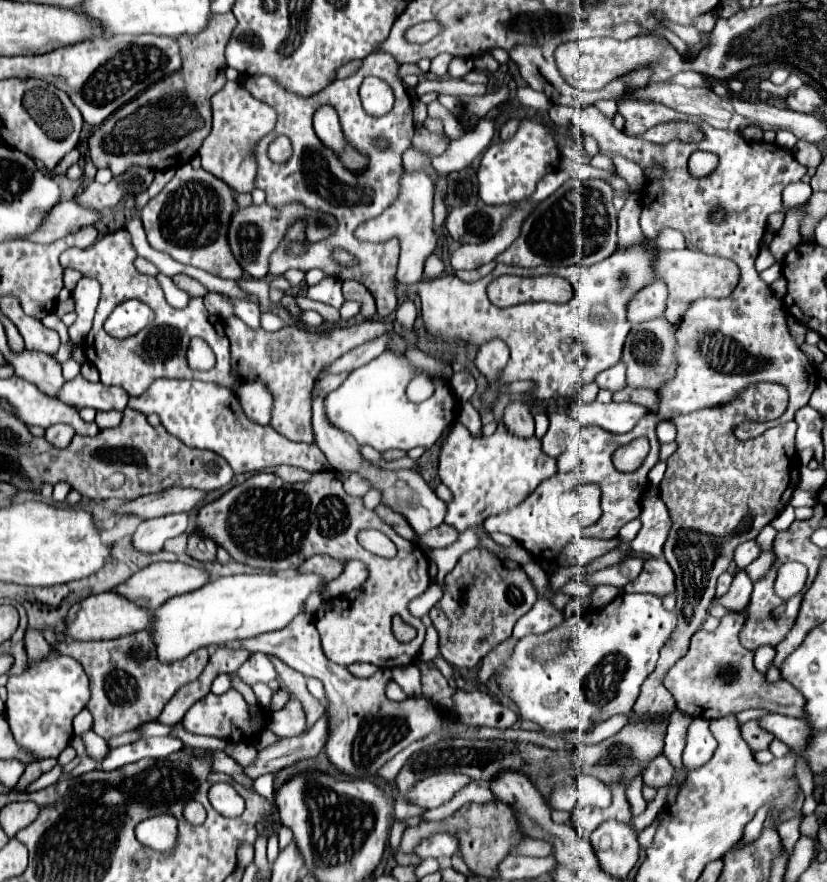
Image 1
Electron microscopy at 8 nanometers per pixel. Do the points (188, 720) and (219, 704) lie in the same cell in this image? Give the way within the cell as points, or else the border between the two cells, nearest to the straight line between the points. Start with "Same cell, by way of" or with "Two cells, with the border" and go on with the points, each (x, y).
Same cell, by way of (204, 720)

